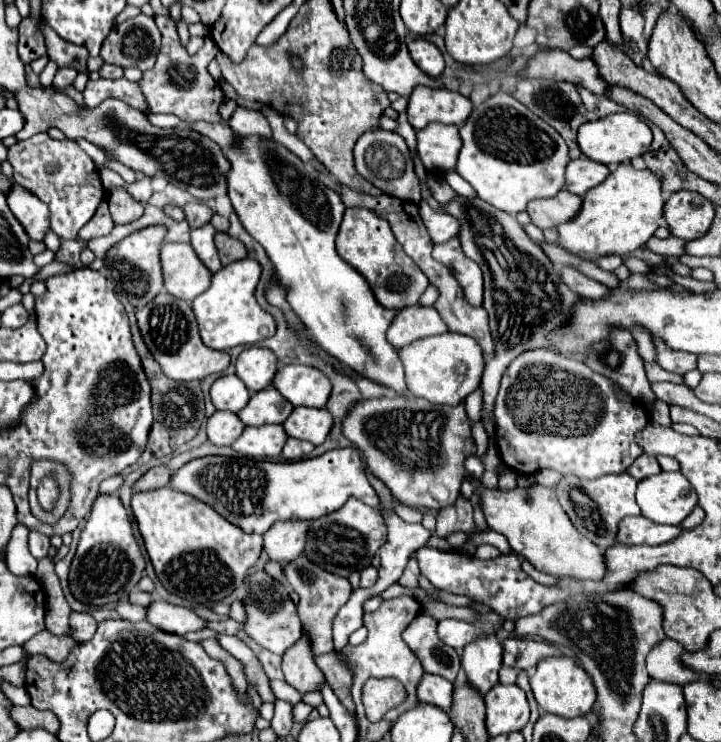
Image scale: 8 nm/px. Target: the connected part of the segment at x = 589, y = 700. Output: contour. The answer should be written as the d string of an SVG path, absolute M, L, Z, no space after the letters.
M571 656L543 658L543 662L539 662L535 666L535 672L531 676L531 690L535 694L537 704L545 712L551 712L551 714L557 714L563 718L587 716L591 712L591 706L595 704L595 686L589 678L589 674Z

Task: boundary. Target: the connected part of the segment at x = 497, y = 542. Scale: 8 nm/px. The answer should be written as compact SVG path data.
M487 530L487 532L473 534L473 536L471 536L469 539L469 542L475 546L479 546L481 544L493 545L498 548L502 554L508 554L512 550L505 536L493 530Z

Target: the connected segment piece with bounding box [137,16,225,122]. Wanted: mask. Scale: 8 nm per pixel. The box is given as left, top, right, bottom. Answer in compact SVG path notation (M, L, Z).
M155 16L155 22L159 26L160 33L163 34L163 44L159 49L157 64L151 70L147 70L143 78L137 82L145 96L147 112L149 114L175 114L181 120L191 120L191 122L193 120L221 122L219 106L223 104L225 96L223 96L221 86L207 72L207 64L219 52L217 44L205 42L205 46L195 56L191 56L181 44L171 16Z

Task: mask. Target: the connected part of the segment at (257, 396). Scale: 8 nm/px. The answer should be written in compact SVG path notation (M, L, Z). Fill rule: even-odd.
M273 386L263 392L255 392L247 406L237 414L247 426L283 424L293 412L293 404L287 402Z

